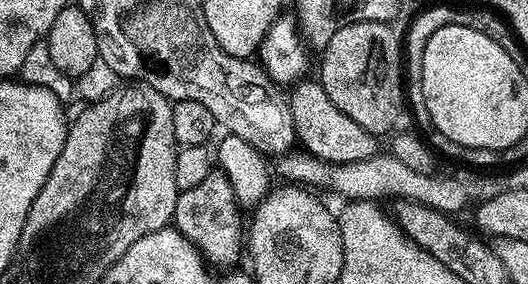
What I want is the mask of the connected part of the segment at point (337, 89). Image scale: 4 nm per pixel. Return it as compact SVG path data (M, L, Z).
M348 23L319 52L320 75L318 82L326 89L326 97L338 105L346 117L362 125L372 135L383 137L396 123L400 115L400 106L406 103L406 84L402 78L402 39L392 32L386 23Z

